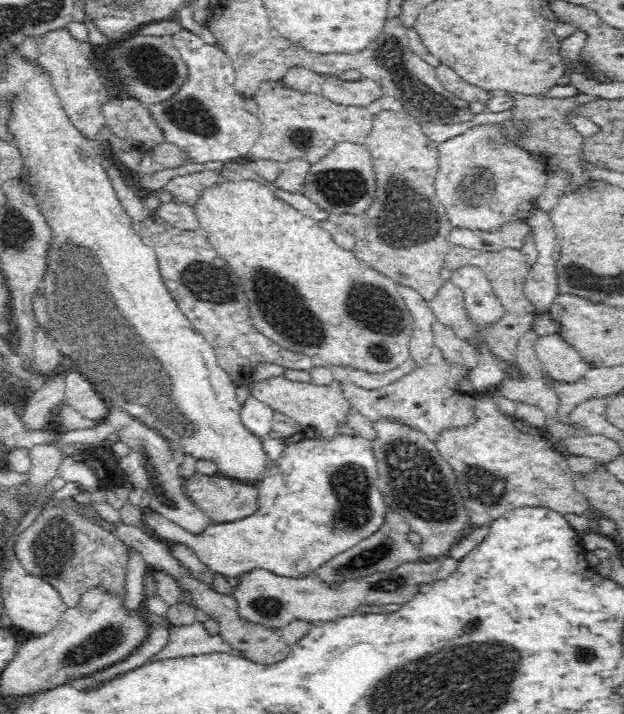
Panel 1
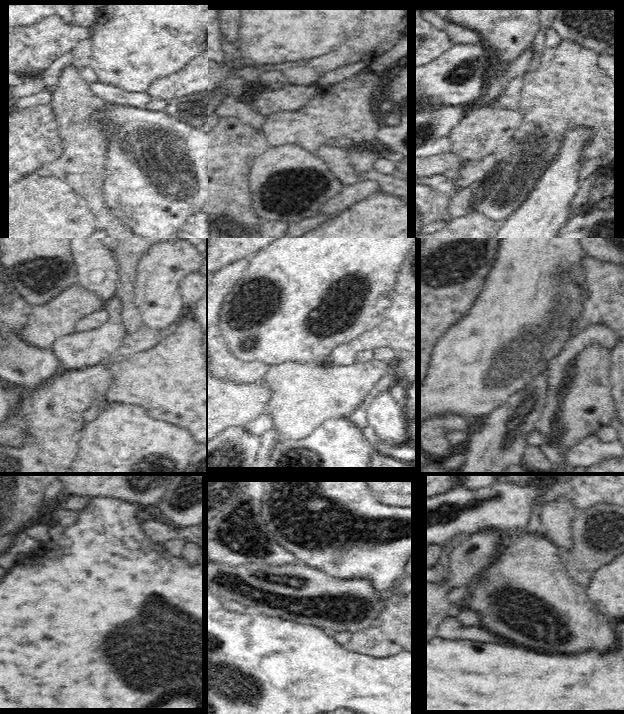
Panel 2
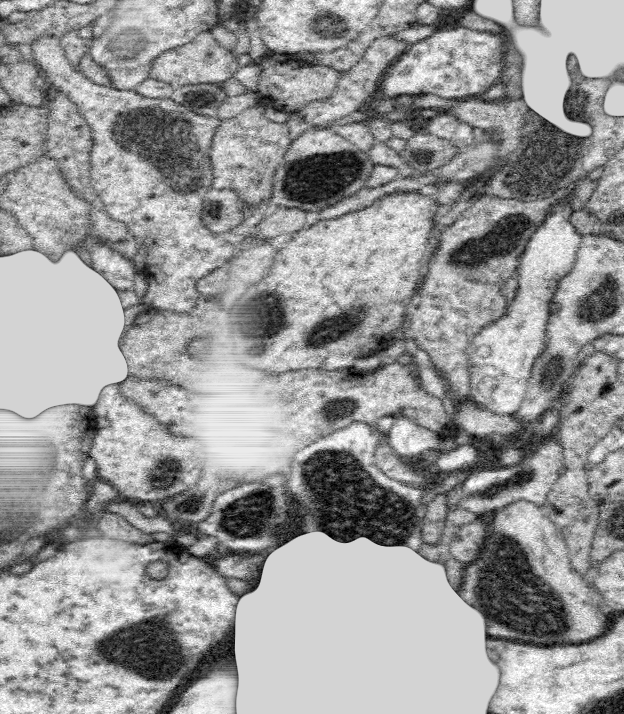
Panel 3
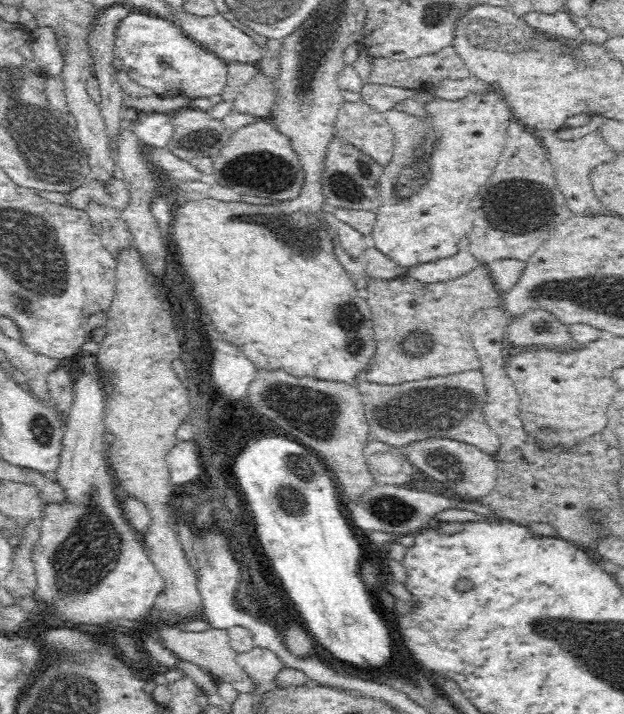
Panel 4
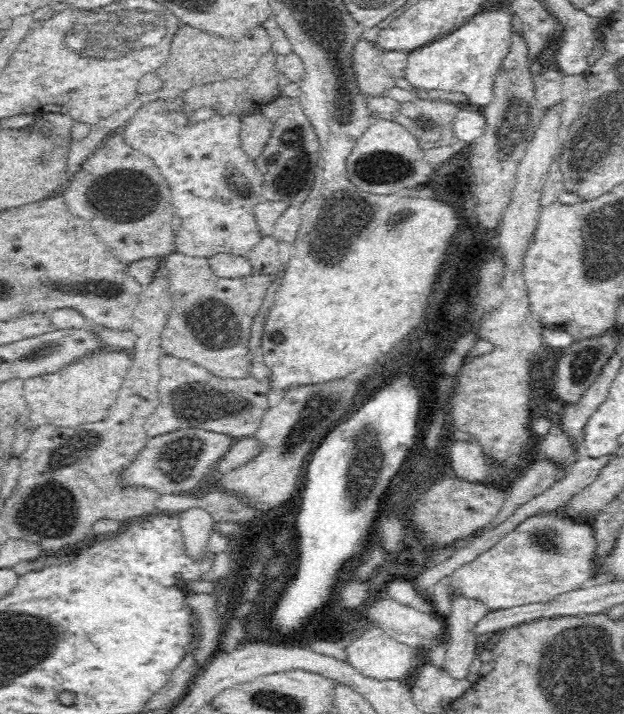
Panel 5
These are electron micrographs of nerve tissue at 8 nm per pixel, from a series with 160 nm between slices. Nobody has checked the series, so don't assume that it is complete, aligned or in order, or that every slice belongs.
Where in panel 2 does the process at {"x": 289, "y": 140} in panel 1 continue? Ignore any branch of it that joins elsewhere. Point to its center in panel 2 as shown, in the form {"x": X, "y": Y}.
{"x": 340, "y": 116}

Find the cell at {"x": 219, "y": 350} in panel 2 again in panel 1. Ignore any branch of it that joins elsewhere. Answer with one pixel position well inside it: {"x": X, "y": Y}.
{"x": 374, "y": 381}

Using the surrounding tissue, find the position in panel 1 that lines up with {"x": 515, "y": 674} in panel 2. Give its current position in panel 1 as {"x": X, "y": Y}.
{"x": 119, "y": 678}

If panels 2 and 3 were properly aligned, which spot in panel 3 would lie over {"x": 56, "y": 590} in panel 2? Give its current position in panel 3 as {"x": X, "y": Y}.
{"x": 63, "y": 597}

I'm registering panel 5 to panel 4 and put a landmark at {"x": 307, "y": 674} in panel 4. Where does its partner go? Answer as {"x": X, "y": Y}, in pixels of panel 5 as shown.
{"x": 316, "y": 674}

